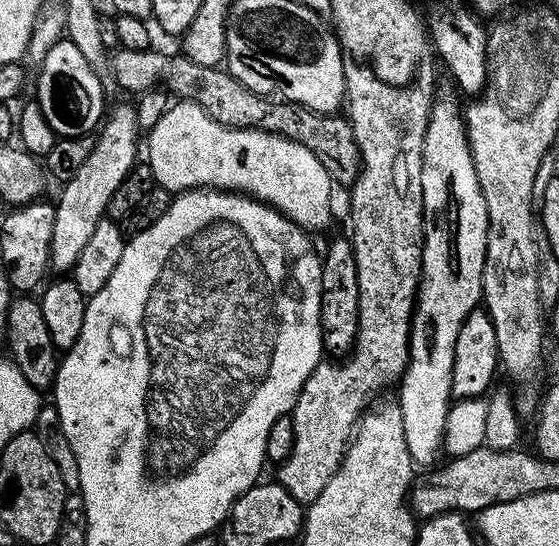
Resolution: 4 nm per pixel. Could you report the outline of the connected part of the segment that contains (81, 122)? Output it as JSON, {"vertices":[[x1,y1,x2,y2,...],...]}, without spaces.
{"vertices":[[67,37,61,38,60,42,50,49,50,53,46,53,39,71,34,101,45,114,50,129,54,129,57,137,93,134,101,126,106,115,106,92,98,81,94,69,90,69,86,57,82,57,78,45,71,43]]}

